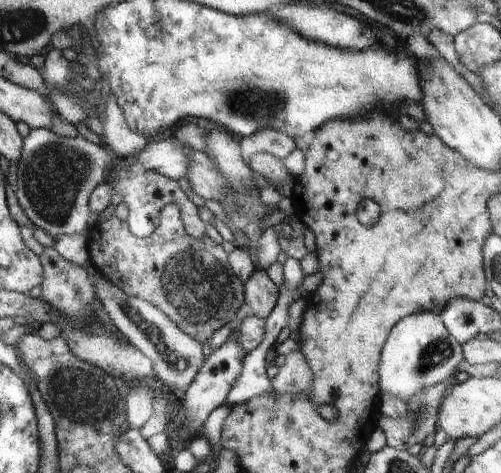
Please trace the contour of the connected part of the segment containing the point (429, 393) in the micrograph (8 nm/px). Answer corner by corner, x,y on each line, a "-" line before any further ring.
444,381
410,397
405,402
406,413
402,417
385,416
380,427
386,436
386,445
408,451
416,443
424,444
430,433
436,433
440,405
452,383

